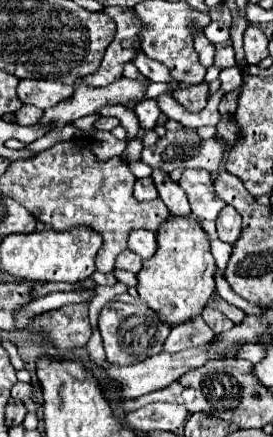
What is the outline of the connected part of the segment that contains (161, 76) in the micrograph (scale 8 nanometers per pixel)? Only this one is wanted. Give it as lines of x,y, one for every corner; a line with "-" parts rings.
137,51
135,59
133,59
131,63
139,69
141,75
149,77
151,81
173,81
171,75
169,75
169,69
167,69
165,65
161,65
159,61
149,59
149,57
147,57
145,53
141,53
141,51

